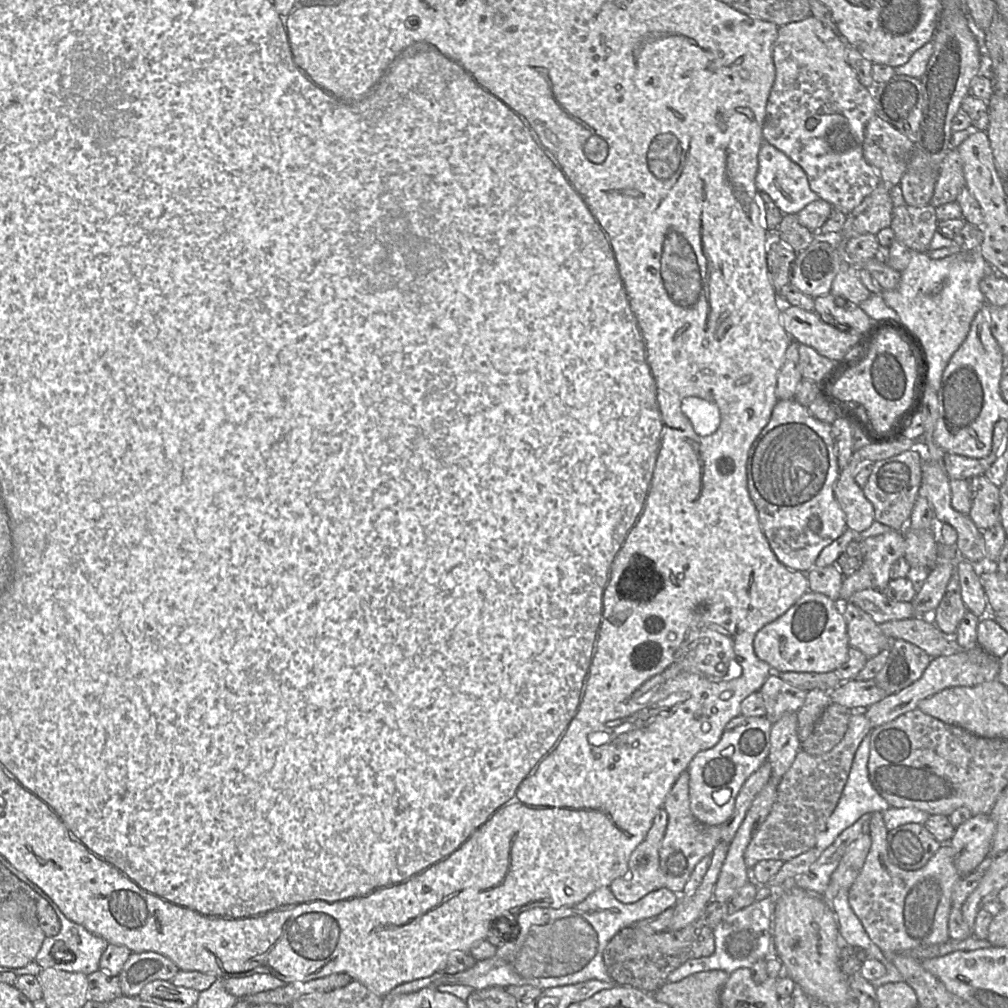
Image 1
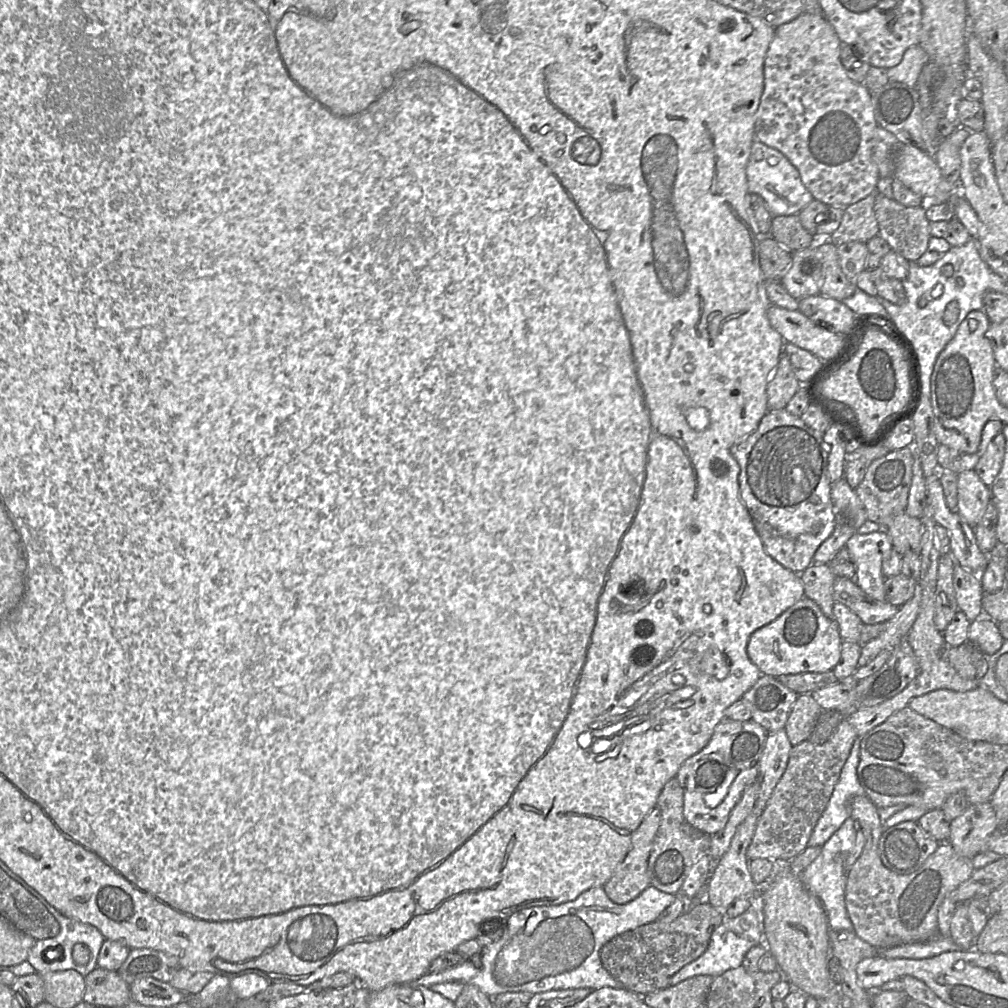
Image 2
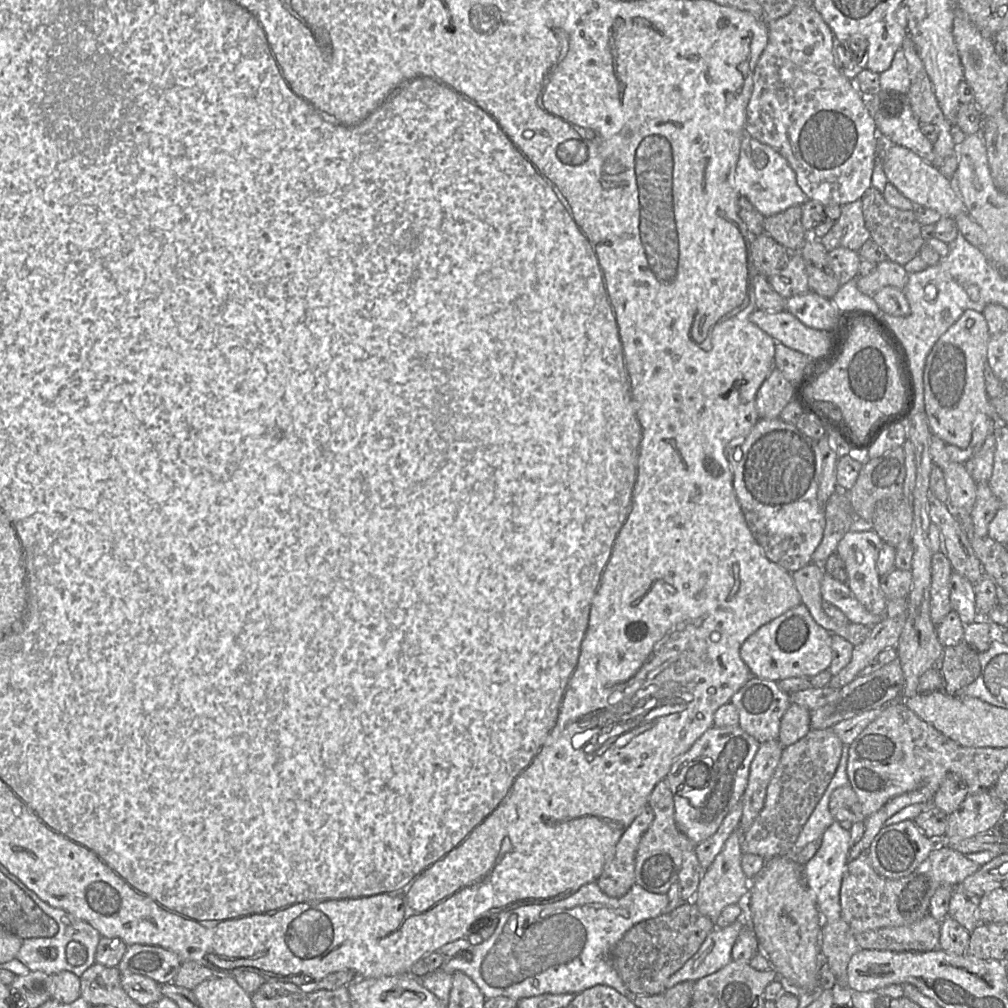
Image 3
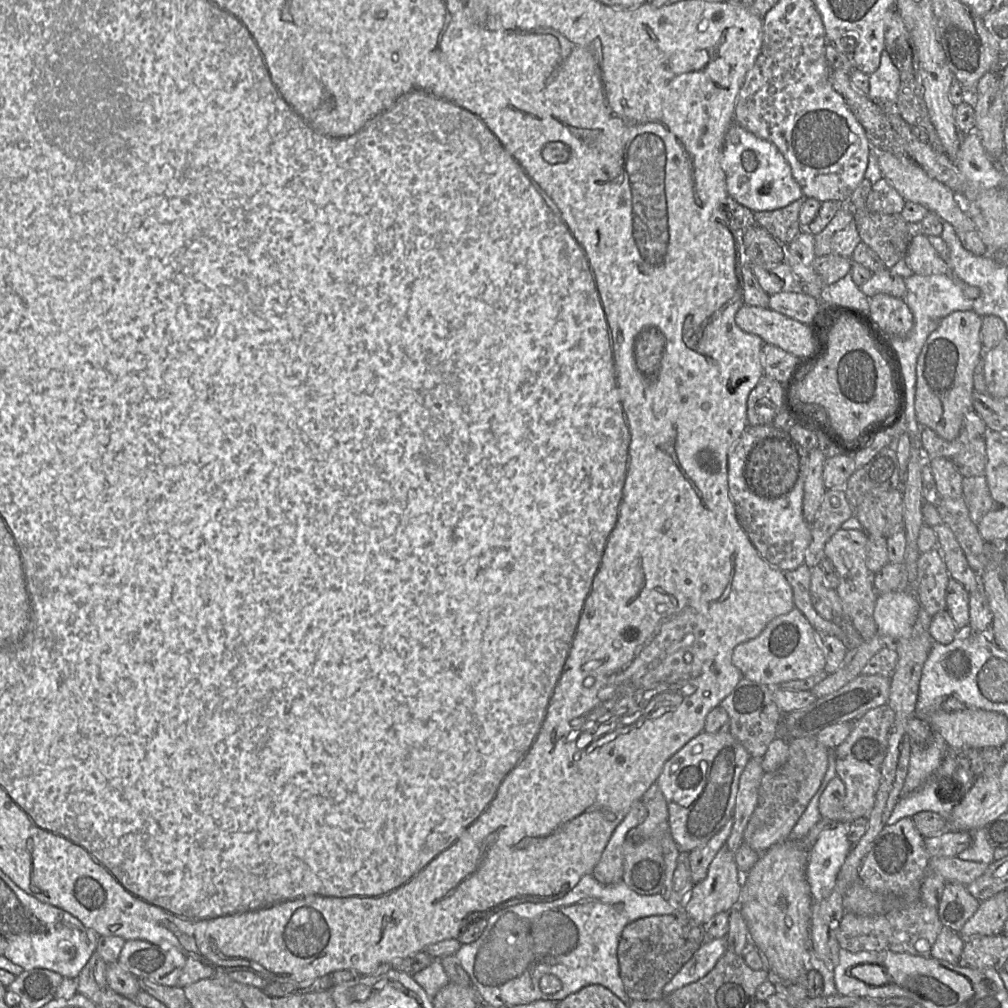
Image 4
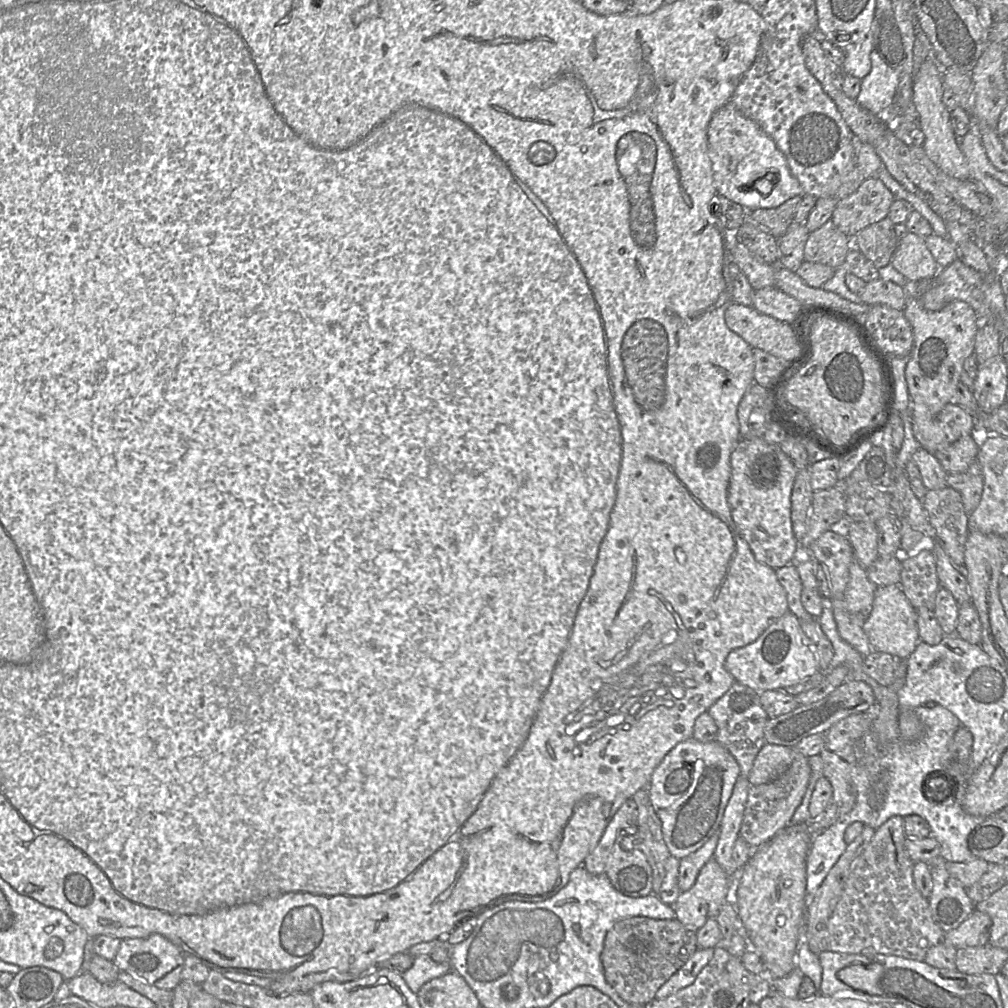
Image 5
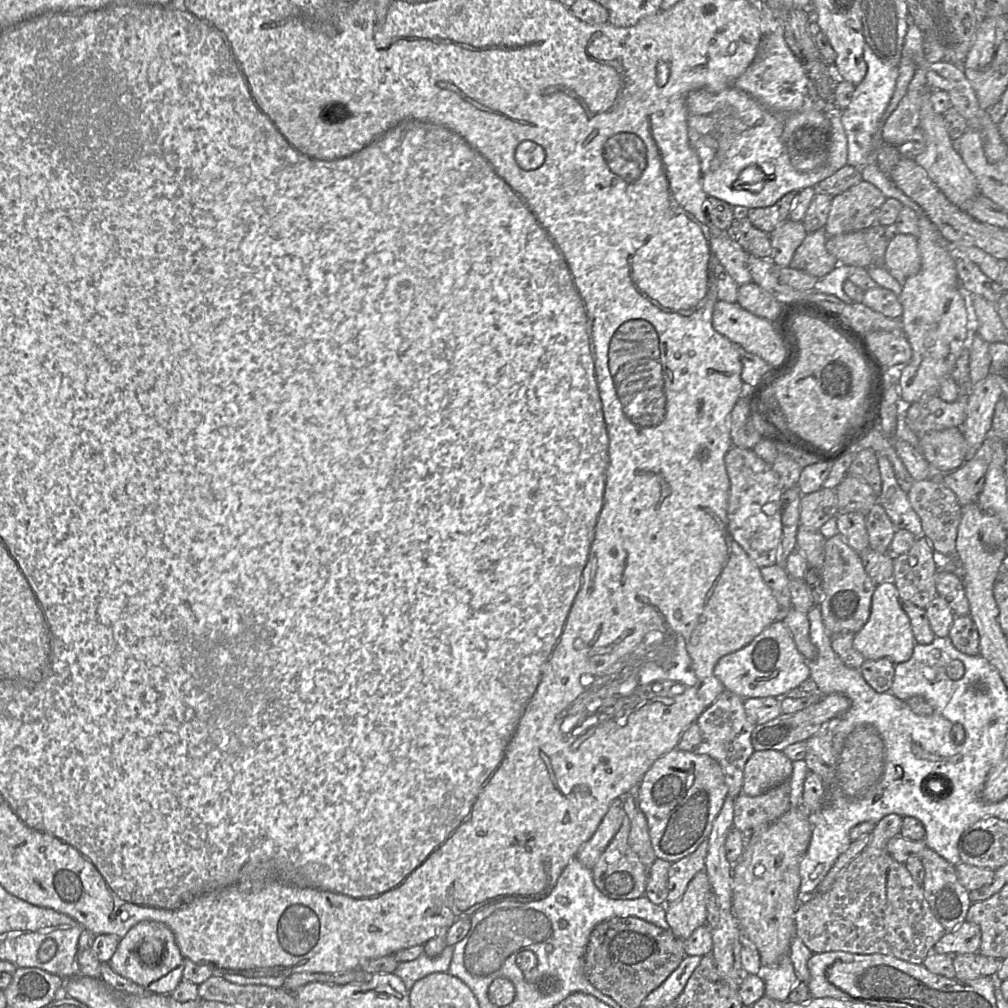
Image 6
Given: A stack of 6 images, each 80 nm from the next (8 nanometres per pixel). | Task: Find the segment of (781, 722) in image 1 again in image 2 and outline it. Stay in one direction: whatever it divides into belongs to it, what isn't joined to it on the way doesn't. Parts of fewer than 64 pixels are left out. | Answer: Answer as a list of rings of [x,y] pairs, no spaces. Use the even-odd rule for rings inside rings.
[[[784,728],[768,733],[759,761],[757,780],[760,783],[760,790],[752,811],[758,816],[763,812],[774,788],[785,772],[792,747]]]

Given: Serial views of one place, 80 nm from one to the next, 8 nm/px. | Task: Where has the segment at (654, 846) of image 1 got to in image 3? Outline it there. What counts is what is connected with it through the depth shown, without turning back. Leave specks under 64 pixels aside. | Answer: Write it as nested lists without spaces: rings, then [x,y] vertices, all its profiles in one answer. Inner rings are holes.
[[[647,804],[621,836],[612,860],[605,865],[596,881],[606,895],[620,898],[635,884],[636,851],[653,820],[654,811]]]

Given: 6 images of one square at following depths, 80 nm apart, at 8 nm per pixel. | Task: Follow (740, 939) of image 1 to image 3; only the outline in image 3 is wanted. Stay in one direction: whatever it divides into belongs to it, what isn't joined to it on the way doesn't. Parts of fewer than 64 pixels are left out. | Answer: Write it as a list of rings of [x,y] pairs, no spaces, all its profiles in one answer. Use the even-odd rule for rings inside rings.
[[[741,913],[731,925],[725,928],[715,928],[697,953],[668,979],[666,989],[685,981],[695,982],[726,966],[732,960],[733,945],[744,925],[745,921]]]

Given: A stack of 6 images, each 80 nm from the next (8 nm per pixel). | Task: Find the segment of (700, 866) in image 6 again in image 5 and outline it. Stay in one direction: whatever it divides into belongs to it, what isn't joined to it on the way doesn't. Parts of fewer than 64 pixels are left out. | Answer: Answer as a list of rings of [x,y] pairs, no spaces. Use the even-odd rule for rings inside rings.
[[[719,832],[713,834],[697,851],[680,859],[678,867],[678,886],[682,892],[689,890],[695,883],[702,867],[713,857]]]

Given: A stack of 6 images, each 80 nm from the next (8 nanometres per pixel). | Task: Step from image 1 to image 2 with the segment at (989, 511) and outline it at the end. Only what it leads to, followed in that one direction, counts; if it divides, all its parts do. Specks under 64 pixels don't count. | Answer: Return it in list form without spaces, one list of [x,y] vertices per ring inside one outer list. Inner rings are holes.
[[[974,470],[957,475],[957,513],[970,526],[976,526],[992,502],[990,488],[985,485]]]

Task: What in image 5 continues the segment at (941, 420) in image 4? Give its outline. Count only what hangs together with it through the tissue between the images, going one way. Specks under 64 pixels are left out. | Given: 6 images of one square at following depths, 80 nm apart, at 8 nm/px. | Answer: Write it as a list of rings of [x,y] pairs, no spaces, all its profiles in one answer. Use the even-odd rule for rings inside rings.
[[[908,297],[903,312],[913,331],[913,349],[905,378],[913,404],[927,406],[933,414],[950,403],[959,385],[965,360],[974,354],[979,316],[966,302],[956,300],[939,311],[924,308],[919,297]]]

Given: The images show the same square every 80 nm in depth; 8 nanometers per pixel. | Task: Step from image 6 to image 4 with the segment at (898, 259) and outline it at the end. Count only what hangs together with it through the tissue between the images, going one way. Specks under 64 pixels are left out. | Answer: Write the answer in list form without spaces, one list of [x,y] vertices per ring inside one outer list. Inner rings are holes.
[[[915,235],[911,238],[903,260],[913,274],[928,276],[942,274],[948,270],[947,263],[939,256],[925,235]]]

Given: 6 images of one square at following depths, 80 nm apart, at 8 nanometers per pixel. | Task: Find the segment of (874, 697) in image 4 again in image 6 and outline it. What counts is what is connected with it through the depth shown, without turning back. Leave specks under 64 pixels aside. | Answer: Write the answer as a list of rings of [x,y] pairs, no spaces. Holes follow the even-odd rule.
[[[835,693],[824,696],[819,702],[801,711],[782,714],[764,724],[755,726],[751,734],[754,751],[777,750],[783,751],[787,746],[800,741],[806,741],[813,736],[821,725],[831,719],[842,716],[851,705],[851,701],[843,694]]]

